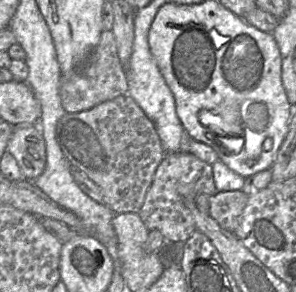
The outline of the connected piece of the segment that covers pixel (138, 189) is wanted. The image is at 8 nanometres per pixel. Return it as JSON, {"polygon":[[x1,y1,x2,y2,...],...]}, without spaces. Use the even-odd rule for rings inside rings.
{"polygon":[[128,94,81,112,66,113,56,126,56,140,72,167,85,173,102,190,104,204,115,214,138,213,165,151,153,123]]}

